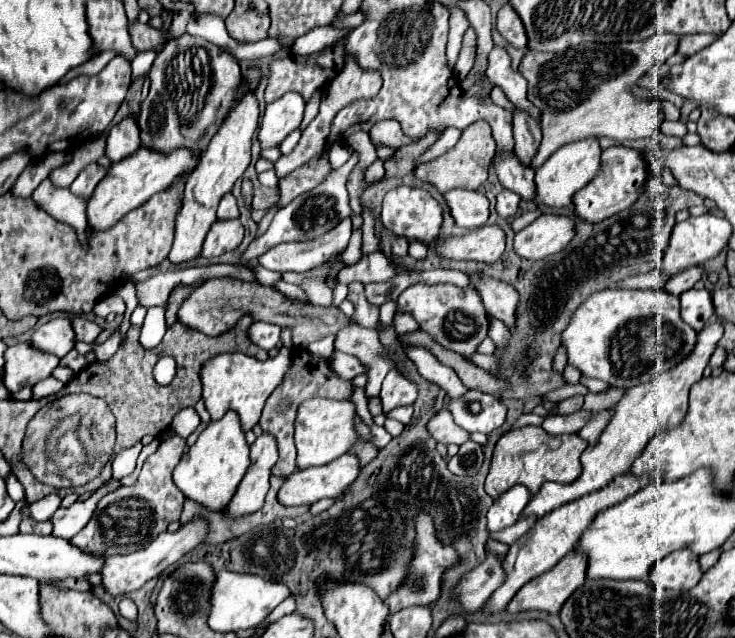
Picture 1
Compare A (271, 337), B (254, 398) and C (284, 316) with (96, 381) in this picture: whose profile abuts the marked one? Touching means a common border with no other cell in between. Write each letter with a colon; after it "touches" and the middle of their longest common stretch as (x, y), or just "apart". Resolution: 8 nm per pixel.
A: touches (252, 341)
B: touches (224, 352)
C: touches (217, 334)

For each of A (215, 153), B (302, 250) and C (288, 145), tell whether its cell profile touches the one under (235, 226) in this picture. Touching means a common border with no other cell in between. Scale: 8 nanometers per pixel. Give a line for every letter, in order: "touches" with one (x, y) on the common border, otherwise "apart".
A: touches (206, 235)
B: apart
C: apart

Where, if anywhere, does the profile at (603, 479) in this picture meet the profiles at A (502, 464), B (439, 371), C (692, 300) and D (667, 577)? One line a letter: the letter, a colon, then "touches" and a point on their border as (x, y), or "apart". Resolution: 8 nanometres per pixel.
A: touches (565, 482)
B: apart
C: touches (703, 326)
D: apart

